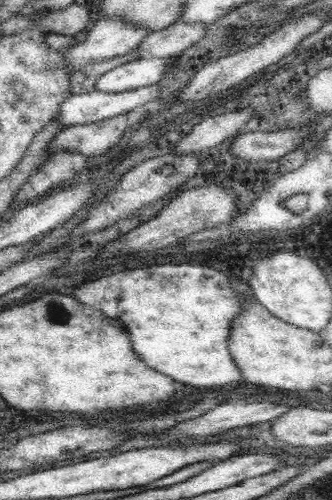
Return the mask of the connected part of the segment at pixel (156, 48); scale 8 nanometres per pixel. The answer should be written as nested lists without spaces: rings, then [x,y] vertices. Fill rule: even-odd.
[[[175,21],[163,30],[149,32],[135,49],[139,57],[167,59],[177,56],[191,44],[199,42],[205,34],[207,34],[206,24]]]

